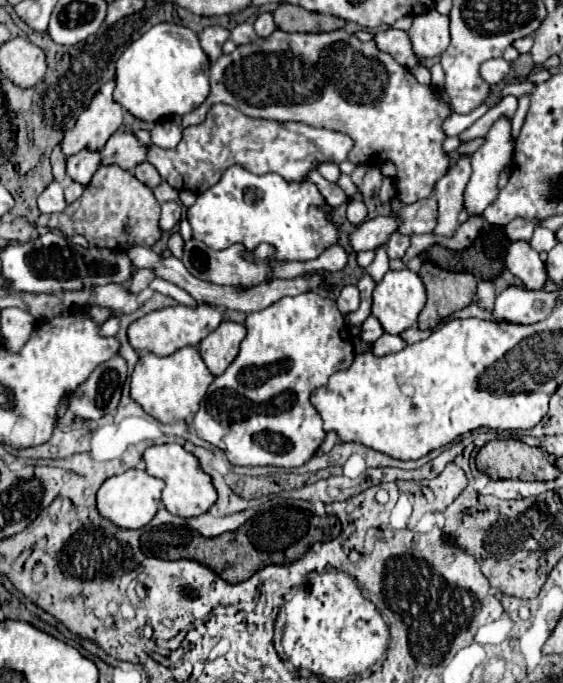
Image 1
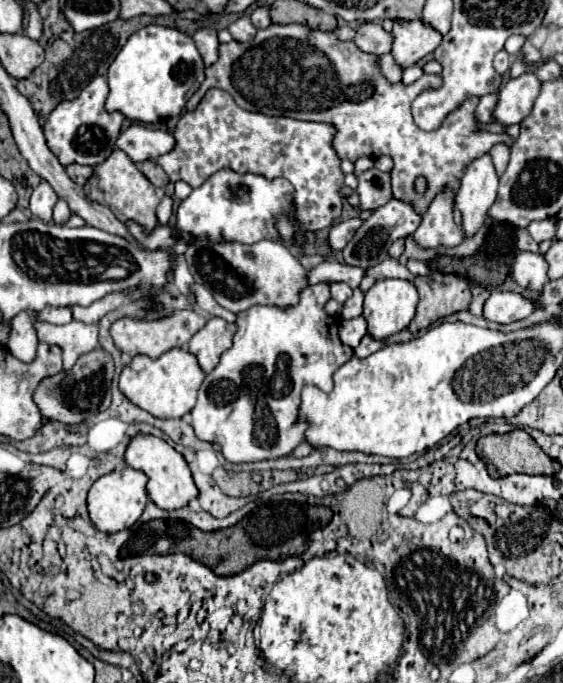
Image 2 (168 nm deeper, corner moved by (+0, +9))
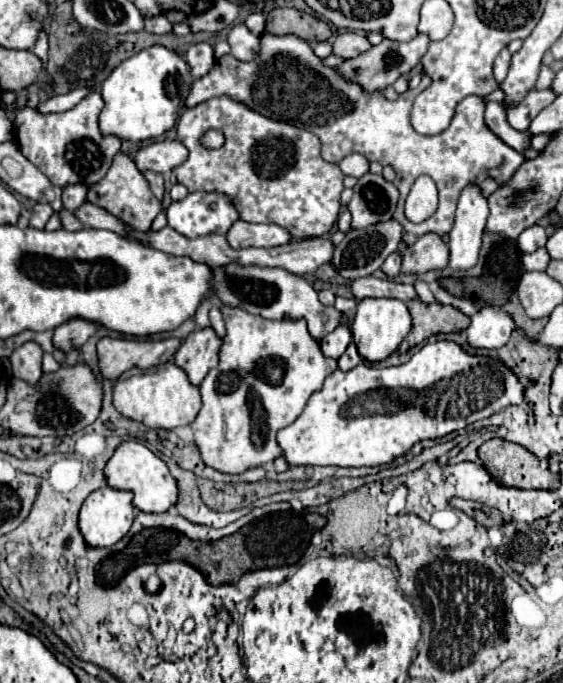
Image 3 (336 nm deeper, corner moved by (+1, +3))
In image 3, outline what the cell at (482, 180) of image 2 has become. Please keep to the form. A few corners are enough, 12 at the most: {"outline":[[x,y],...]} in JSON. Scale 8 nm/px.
{"outline":[[463,190],[449,232],[449,268],[477,264],[487,198]]}

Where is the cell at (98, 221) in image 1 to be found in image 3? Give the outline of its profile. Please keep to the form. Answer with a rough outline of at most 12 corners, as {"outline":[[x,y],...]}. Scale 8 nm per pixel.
{"outline":[[123,152],[87,200],[141,232],[161,202]]}

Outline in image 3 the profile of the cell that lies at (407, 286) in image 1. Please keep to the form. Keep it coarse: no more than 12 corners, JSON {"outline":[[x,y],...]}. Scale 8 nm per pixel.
{"outline":[[365,298],[351,336],[365,362],[389,358],[411,314],[401,300]]}

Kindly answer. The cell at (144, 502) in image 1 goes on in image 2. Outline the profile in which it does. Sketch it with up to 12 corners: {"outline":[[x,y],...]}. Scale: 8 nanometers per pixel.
{"outline":[[130,466],[98,478],[88,512],[100,532],[130,528],[148,504],[148,476]]}

